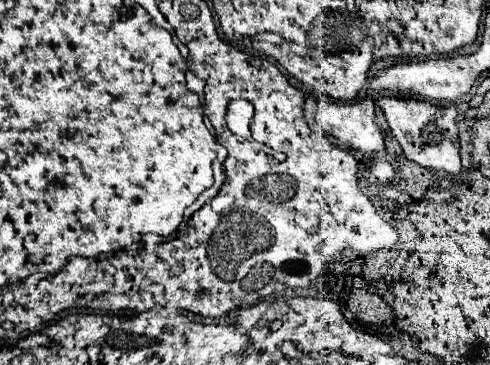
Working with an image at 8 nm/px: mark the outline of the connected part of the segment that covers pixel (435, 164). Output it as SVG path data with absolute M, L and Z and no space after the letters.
M384 96L378 100L386 122L404 150L404 156L428 170L444 170L452 174L461 172L460 142L456 128L456 110L454 106L434 106L428 100L418 98L390 98Z

